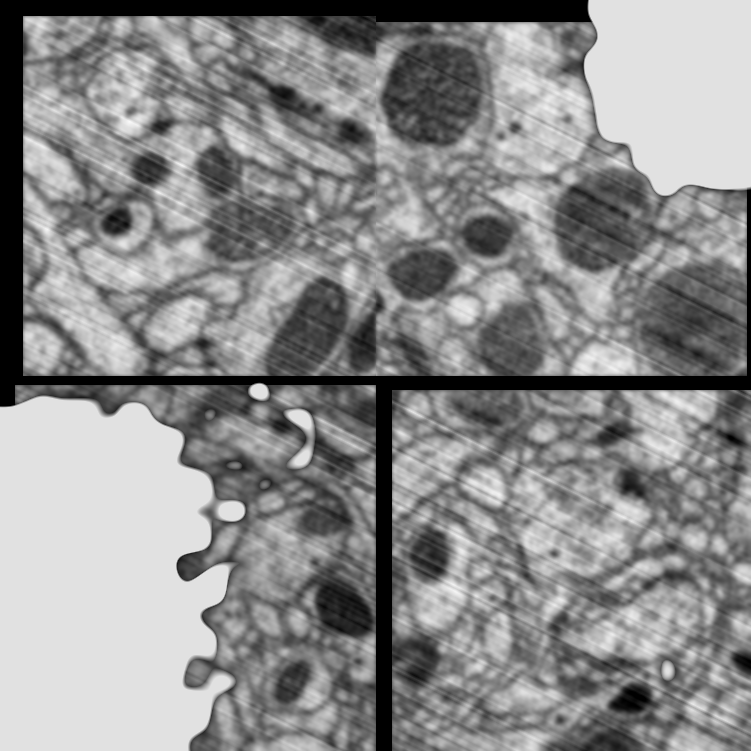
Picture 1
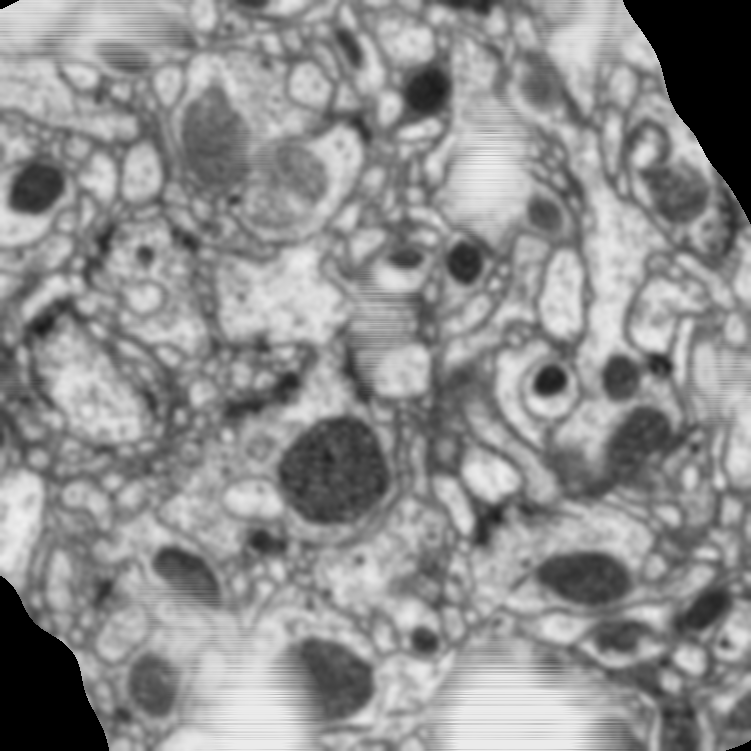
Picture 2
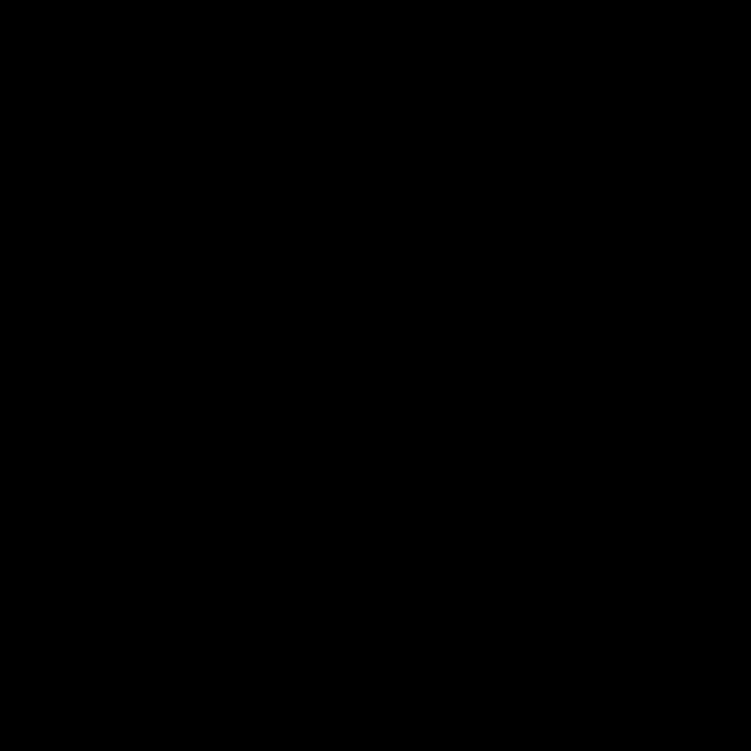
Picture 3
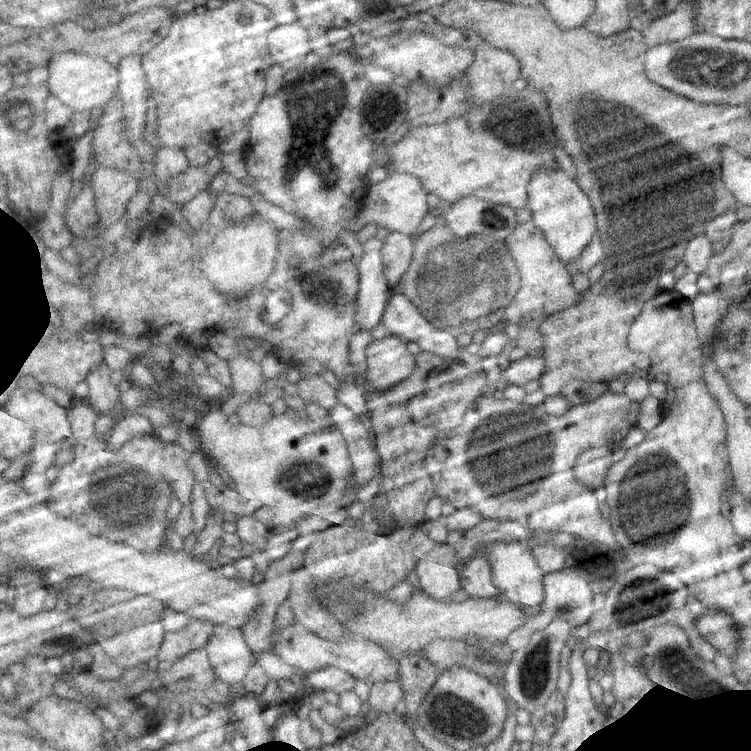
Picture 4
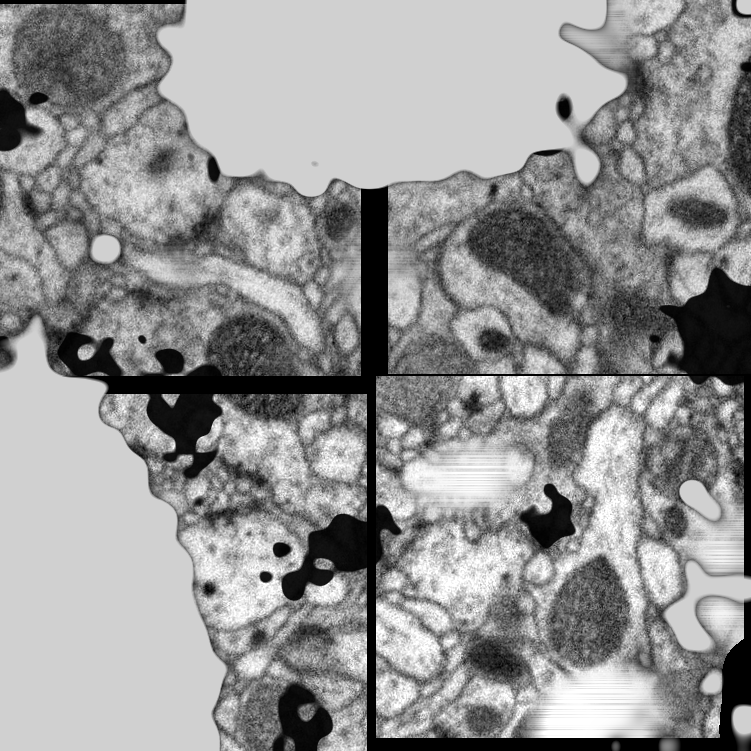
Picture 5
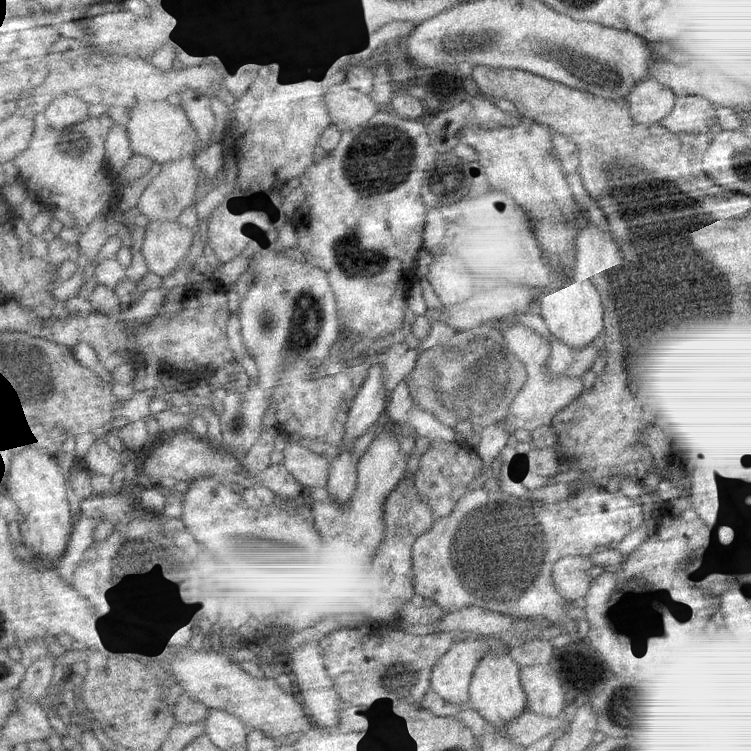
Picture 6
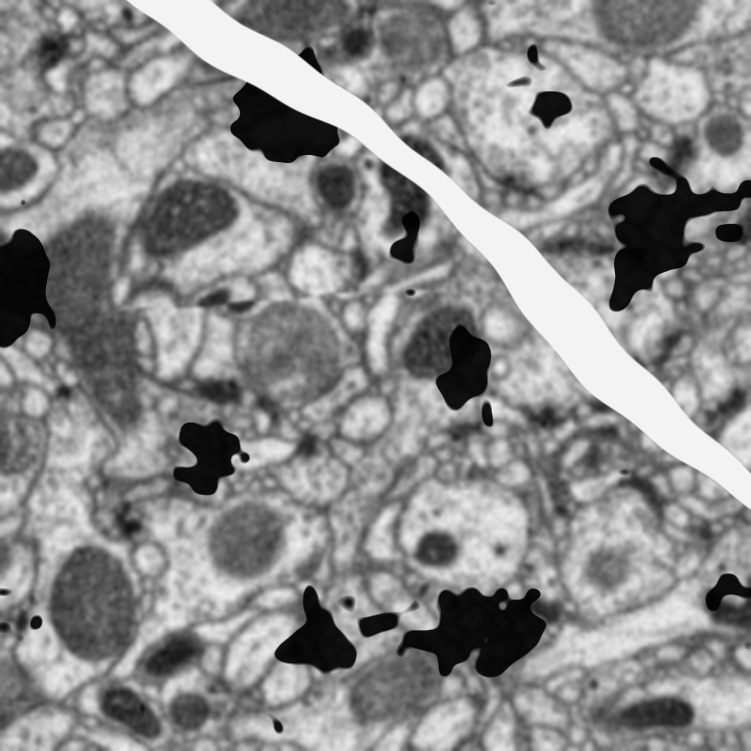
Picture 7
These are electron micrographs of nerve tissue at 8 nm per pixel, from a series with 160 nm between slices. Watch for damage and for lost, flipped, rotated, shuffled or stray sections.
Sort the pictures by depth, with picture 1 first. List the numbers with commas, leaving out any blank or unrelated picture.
1, 2, 5, 7, 4, 6

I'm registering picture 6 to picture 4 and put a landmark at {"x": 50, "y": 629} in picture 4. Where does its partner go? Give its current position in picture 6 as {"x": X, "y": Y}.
{"x": 62, "y": 698}

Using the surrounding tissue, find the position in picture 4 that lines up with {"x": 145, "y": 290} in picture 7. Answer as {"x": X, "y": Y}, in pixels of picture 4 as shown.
{"x": 568, "y": 197}

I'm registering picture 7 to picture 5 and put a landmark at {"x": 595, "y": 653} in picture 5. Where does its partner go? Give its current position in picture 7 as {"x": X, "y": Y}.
{"x": 78, "y": 640}

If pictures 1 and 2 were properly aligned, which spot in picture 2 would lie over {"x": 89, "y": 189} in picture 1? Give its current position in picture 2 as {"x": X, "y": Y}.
{"x": 572, "y": 335}

